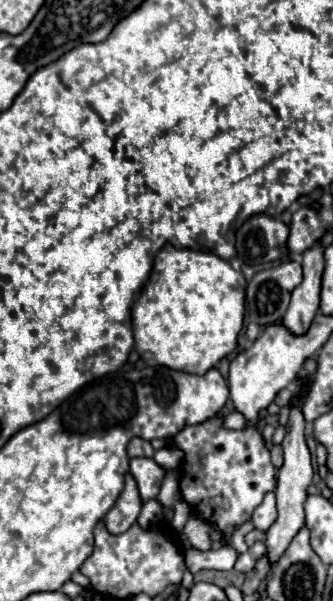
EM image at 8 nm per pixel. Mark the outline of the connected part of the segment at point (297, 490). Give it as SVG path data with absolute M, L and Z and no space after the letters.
M291 404L289 408L289 422L287 422L287 434L283 440L283 456L285 456L285 464L281 466L279 474L277 474L277 520L275 524L267 530L267 554L271 558L271 562L275 564L279 560L279 556L287 550L287 546L291 544L291 540L295 538L295 534L305 526L305 512L303 512L303 504L307 498L307 486L313 480L313 466L311 466L311 452L305 440L305 428L307 422L303 418L303 406L299 404Z

